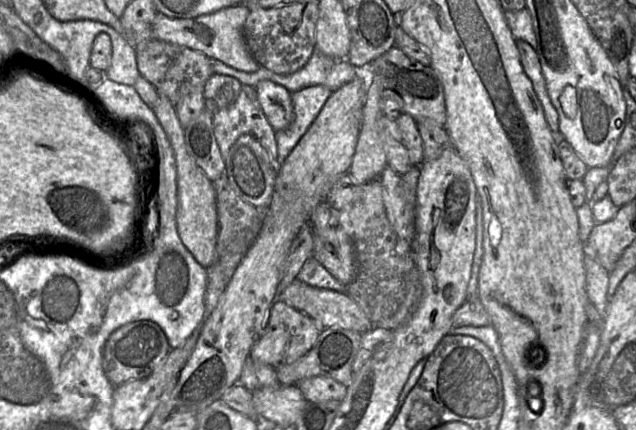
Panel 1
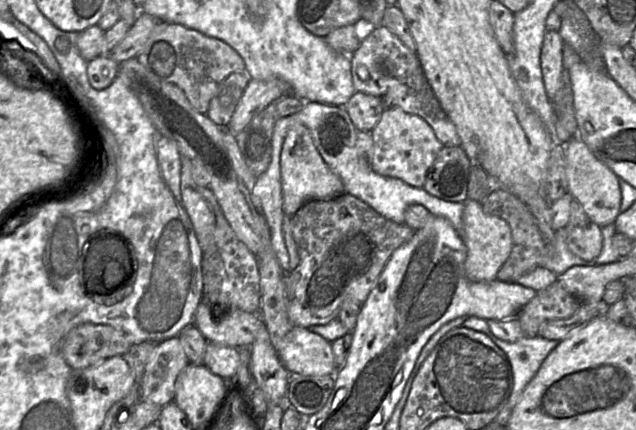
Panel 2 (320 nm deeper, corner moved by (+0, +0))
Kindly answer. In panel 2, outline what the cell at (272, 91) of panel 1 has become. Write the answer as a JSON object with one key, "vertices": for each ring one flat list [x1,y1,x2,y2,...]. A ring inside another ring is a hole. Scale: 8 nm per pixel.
{"vertices":[[302,124,294,125,286,134,280,155,280,171,285,216,292,217,309,200,331,199,344,193,341,179,326,165,309,129]]}

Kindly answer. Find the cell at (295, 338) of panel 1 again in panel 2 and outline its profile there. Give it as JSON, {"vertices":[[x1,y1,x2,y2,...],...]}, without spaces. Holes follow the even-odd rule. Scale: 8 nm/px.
{"vertices":[[348,193,331,199,309,200,290,220,300,261,294,270,283,276,285,302,293,326,304,328,324,325,338,318,340,307,345,300,355,300,362,305,392,253,409,241,415,233,415,230,405,223,396,223,383,217,367,203]]}

